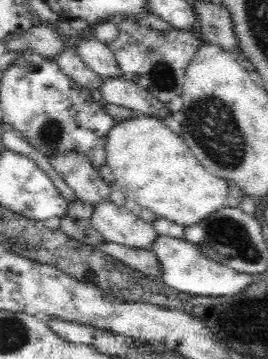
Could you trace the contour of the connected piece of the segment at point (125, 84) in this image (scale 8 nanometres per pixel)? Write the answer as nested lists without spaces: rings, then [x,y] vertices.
[[[116,77],[116,79],[108,79],[102,83],[100,93],[104,97],[104,103],[112,103],[112,105],[120,105],[126,109],[132,109],[136,113],[136,117],[154,117],[154,119],[166,119],[172,117],[172,111],[166,109],[166,105],[154,97],[148,89],[142,89],[140,85],[126,81],[124,77]]]

